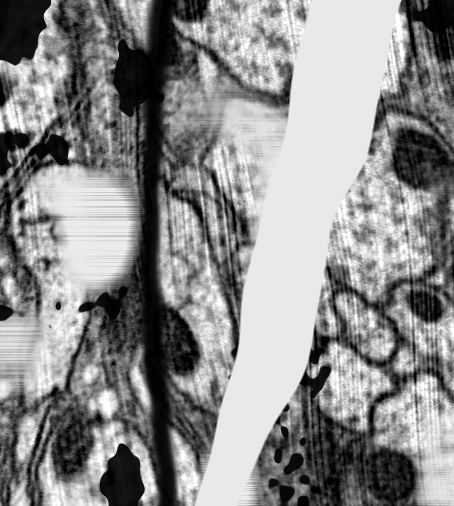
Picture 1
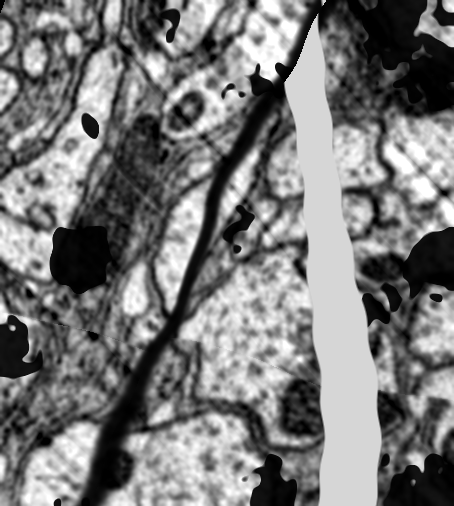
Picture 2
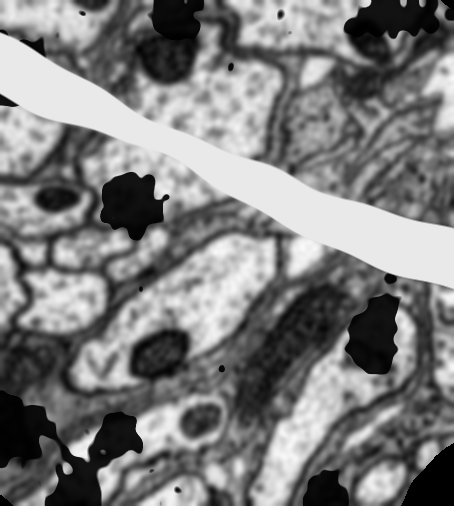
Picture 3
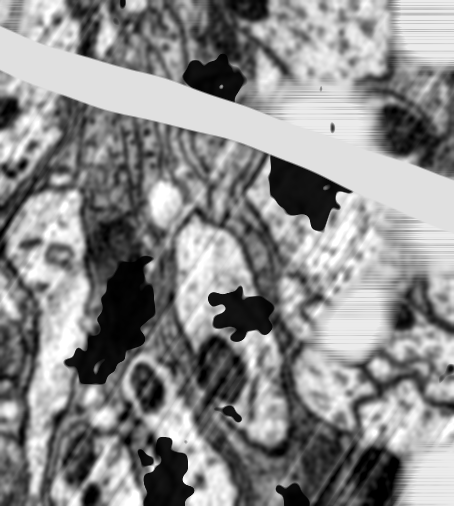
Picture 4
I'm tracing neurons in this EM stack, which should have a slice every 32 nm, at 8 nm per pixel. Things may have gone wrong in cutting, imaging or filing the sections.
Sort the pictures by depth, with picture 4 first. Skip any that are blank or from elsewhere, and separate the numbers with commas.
4, 3, 1, 2

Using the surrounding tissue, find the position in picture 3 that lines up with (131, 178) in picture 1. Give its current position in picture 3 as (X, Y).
(336, 274)

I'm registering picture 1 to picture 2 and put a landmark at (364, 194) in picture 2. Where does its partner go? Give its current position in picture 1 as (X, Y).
(378, 360)

